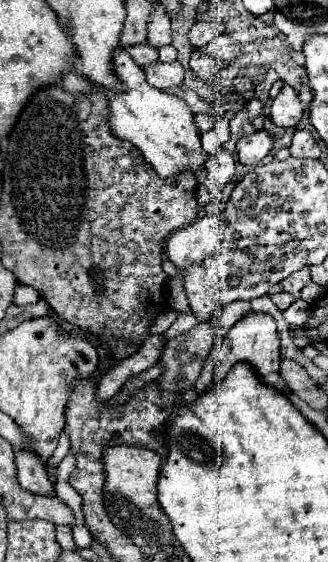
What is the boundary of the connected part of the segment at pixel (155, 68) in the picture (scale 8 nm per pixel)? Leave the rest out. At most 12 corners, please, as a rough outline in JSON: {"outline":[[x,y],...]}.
{"outline":[[155,61],[145,65],[149,85],[159,91],[183,85],[183,67]]}

